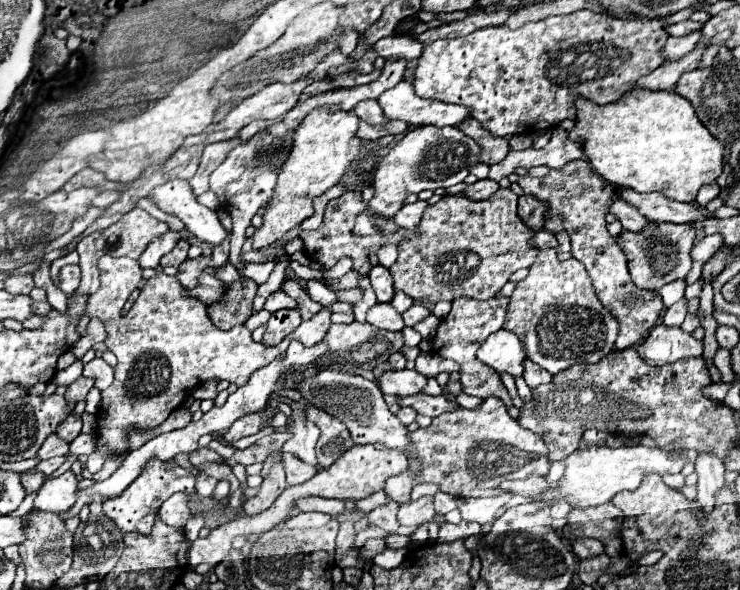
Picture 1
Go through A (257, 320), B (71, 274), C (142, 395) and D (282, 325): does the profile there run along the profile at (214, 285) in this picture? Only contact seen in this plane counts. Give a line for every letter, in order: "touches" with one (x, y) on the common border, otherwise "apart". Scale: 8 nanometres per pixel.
A: apart
B: apart
C: touches (195, 297)
D: apart

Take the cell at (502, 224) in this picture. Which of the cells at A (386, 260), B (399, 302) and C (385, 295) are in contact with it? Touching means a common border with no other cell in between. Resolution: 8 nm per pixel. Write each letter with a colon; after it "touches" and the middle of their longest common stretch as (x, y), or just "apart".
A: touches (396, 257)
B: touches (406, 293)
C: touches (392, 279)

